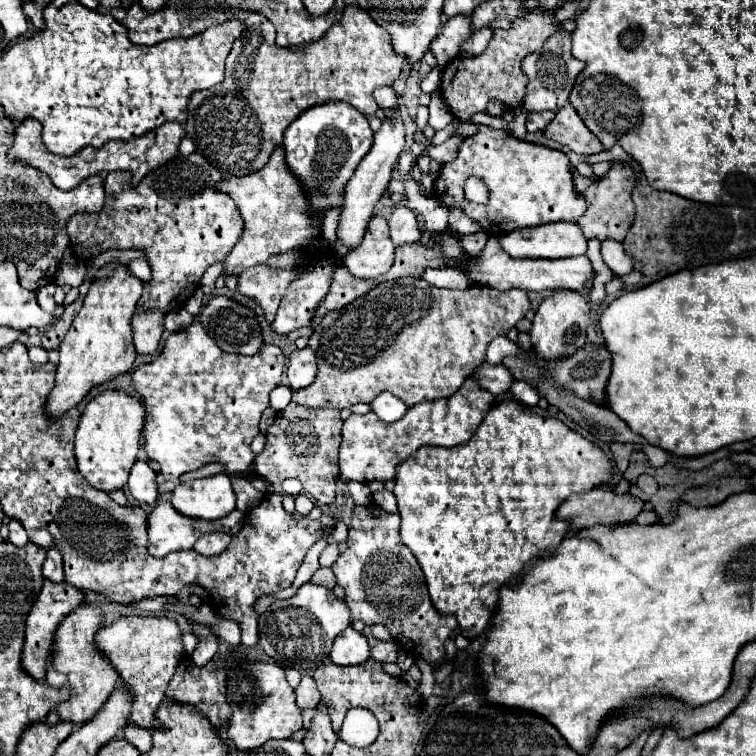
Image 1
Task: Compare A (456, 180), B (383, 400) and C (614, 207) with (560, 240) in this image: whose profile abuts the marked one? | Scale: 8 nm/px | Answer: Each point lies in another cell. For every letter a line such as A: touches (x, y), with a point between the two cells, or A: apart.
A: touches (538, 224)
B: apart
C: touches (582, 230)

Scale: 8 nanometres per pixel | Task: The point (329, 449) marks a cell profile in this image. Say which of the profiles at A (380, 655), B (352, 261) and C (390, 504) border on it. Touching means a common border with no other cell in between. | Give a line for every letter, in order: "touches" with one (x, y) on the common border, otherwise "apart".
A: apart
B: apart
C: apart

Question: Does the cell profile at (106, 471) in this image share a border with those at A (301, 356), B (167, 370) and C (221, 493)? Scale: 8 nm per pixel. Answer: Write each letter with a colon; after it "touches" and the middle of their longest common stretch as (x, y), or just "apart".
A: apart
B: touches (144, 421)
C: apart

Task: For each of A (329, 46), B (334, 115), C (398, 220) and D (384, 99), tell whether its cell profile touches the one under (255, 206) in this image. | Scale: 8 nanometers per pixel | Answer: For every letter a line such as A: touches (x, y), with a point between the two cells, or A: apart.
A: touches (255, 170)
B: touches (298, 182)
C: apart
D: apart

